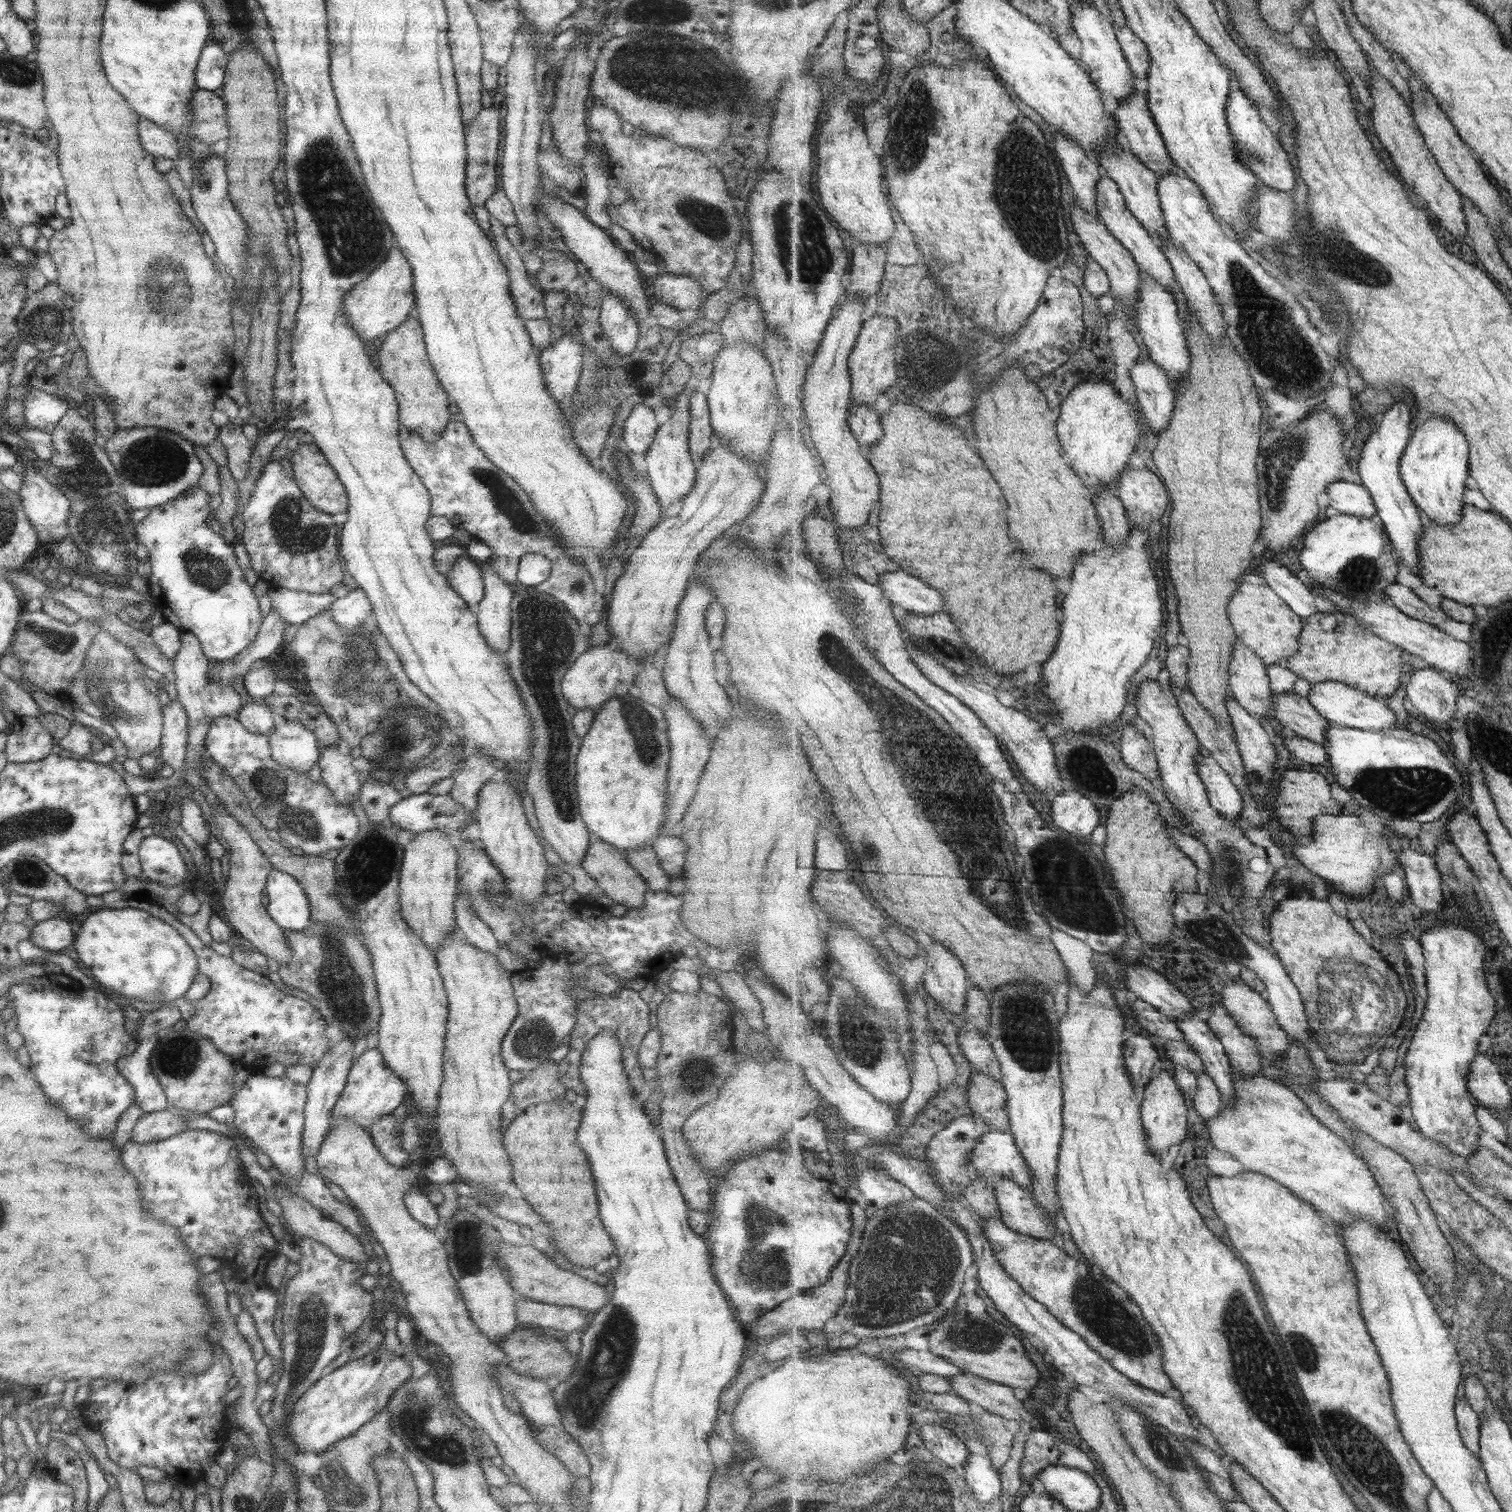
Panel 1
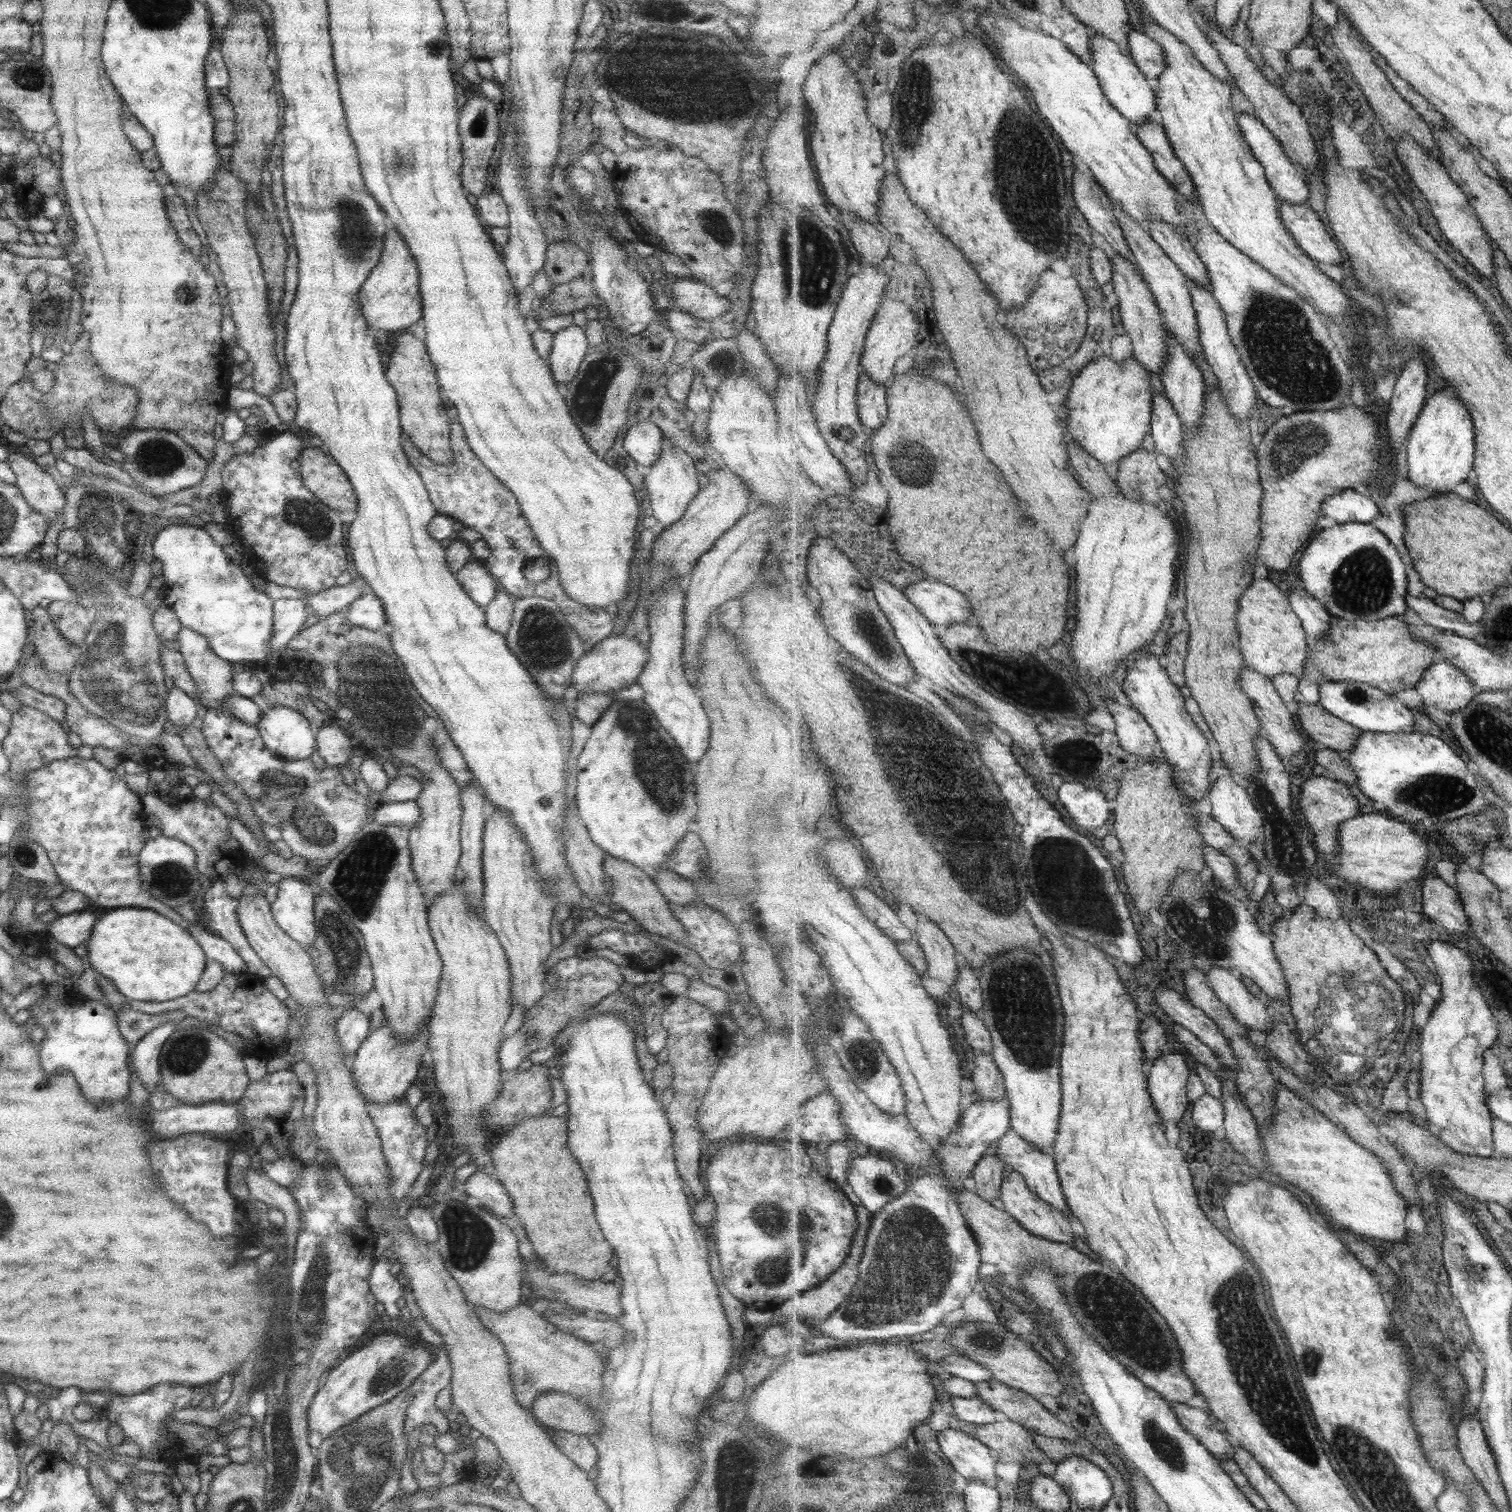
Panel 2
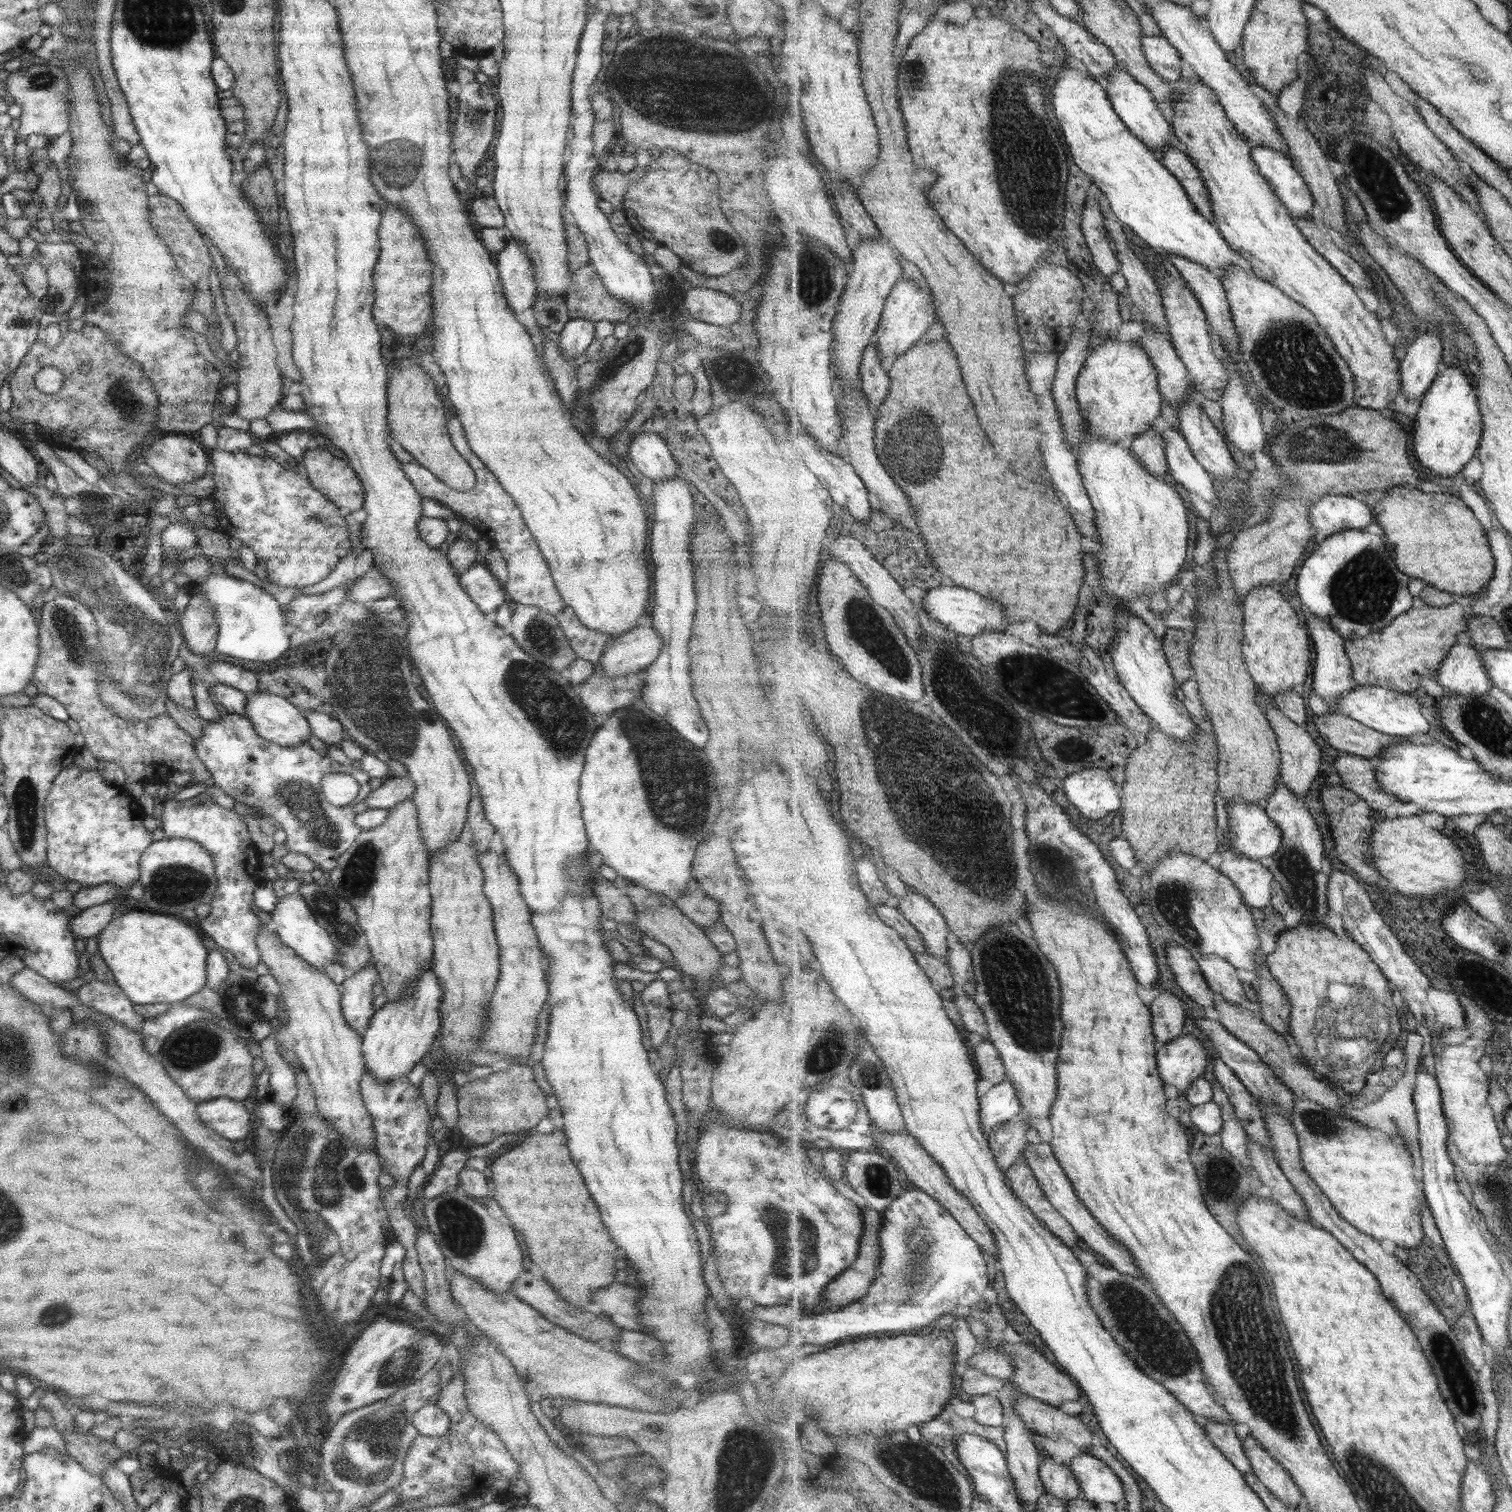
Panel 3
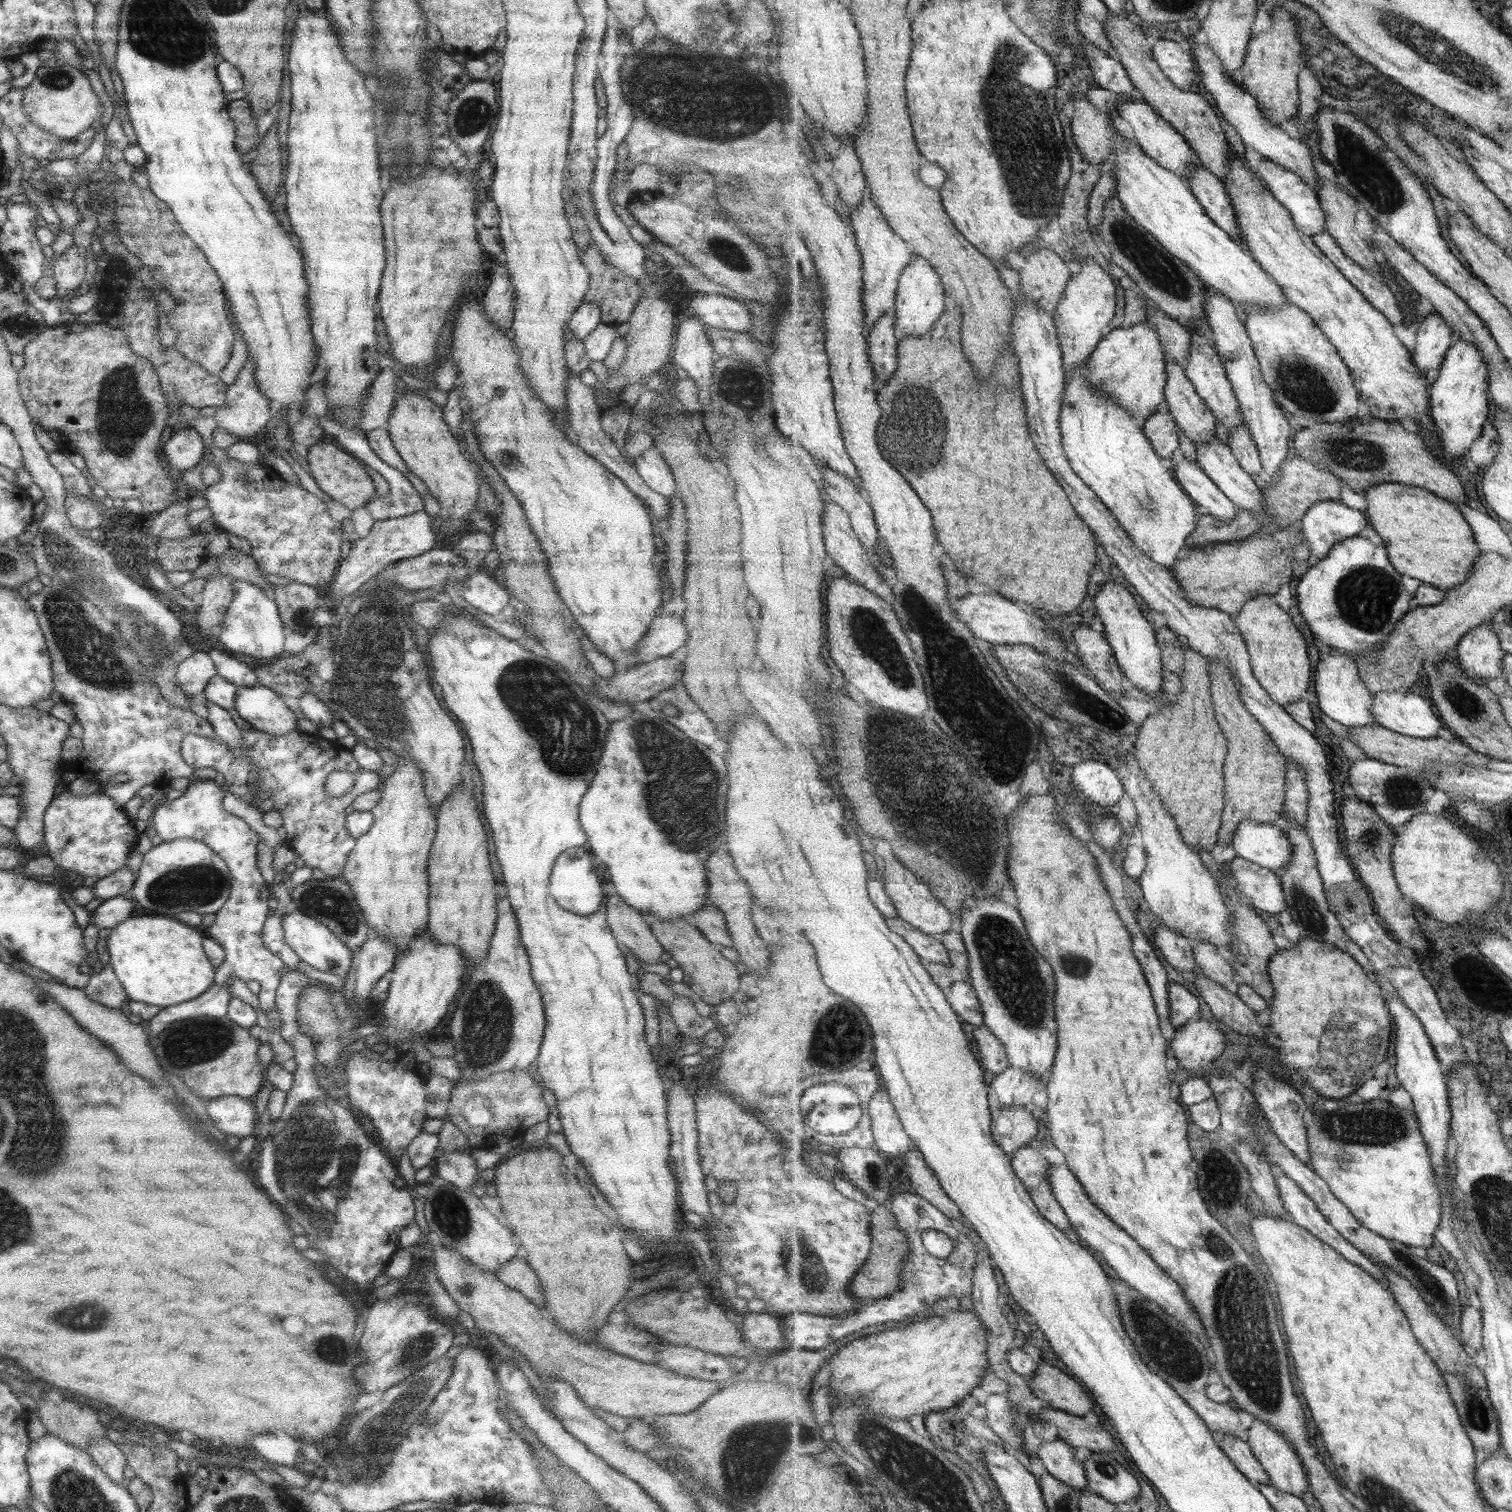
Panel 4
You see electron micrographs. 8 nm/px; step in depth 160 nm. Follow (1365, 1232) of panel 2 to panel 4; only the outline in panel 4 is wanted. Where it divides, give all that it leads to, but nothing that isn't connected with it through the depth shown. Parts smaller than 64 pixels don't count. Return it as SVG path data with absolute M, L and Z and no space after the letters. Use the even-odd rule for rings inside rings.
M1375 1098L1365 1104L1349 1104L1333 1112L1319 1111L1308 1116L1310 1162L1321 1178L1331 1187L1333 1194L1369 1230L1402 1242L1422 1252L1435 1242L1435 1230L1441 1222L1443 1191L1434 1171L1434 1163L1426 1138L1422 1135L1416 1113L1392 1106L1386 1100Z

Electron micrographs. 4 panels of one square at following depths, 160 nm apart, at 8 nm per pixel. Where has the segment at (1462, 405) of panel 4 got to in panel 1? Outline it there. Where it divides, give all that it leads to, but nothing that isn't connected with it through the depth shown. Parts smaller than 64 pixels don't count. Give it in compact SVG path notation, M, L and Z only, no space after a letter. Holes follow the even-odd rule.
M1433 416L1413 432L1402 457L1400 473L1415 505L1437 524L1445 526L1462 521L1470 460L1471 445L1465 433L1447 416Z

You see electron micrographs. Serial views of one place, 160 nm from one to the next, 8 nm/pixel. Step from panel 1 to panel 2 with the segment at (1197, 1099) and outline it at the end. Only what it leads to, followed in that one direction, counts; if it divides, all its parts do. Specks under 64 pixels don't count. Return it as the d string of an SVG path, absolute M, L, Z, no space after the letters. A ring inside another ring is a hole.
M1205 1093L1199 1100L1191 1102L1193 1127L1204 1132L1221 1130L1224 1127L1225 1109L1221 1099Z

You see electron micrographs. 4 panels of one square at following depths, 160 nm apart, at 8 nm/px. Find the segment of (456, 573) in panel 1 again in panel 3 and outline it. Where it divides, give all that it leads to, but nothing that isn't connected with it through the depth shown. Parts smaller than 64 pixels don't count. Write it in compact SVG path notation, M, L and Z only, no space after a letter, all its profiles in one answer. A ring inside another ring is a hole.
M474 564L466 572L458 575L459 586L463 587L465 594L487 614L495 610L498 606L508 602L502 585L491 575L488 569Z

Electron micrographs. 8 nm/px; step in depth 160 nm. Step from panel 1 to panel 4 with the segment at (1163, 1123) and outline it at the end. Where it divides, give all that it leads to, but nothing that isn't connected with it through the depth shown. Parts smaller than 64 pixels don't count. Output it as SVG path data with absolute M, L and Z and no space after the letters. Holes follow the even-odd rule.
M1200 1018L1176 1031L1171 1048L1174 1058L1180 1060L1180 1068L1204 1071L1225 1052L1227 1042L1218 1021Z

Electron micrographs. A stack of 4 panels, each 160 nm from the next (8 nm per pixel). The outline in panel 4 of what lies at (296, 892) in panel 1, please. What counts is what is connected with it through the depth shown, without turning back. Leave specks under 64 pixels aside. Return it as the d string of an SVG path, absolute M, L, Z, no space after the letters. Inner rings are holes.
M291 910L282 917L281 927L283 927L285 944L297 955L299 961L305 962L319 972L329 972L338 977L345 977L350 968L352 952L325 926L299 913L299 910Z

